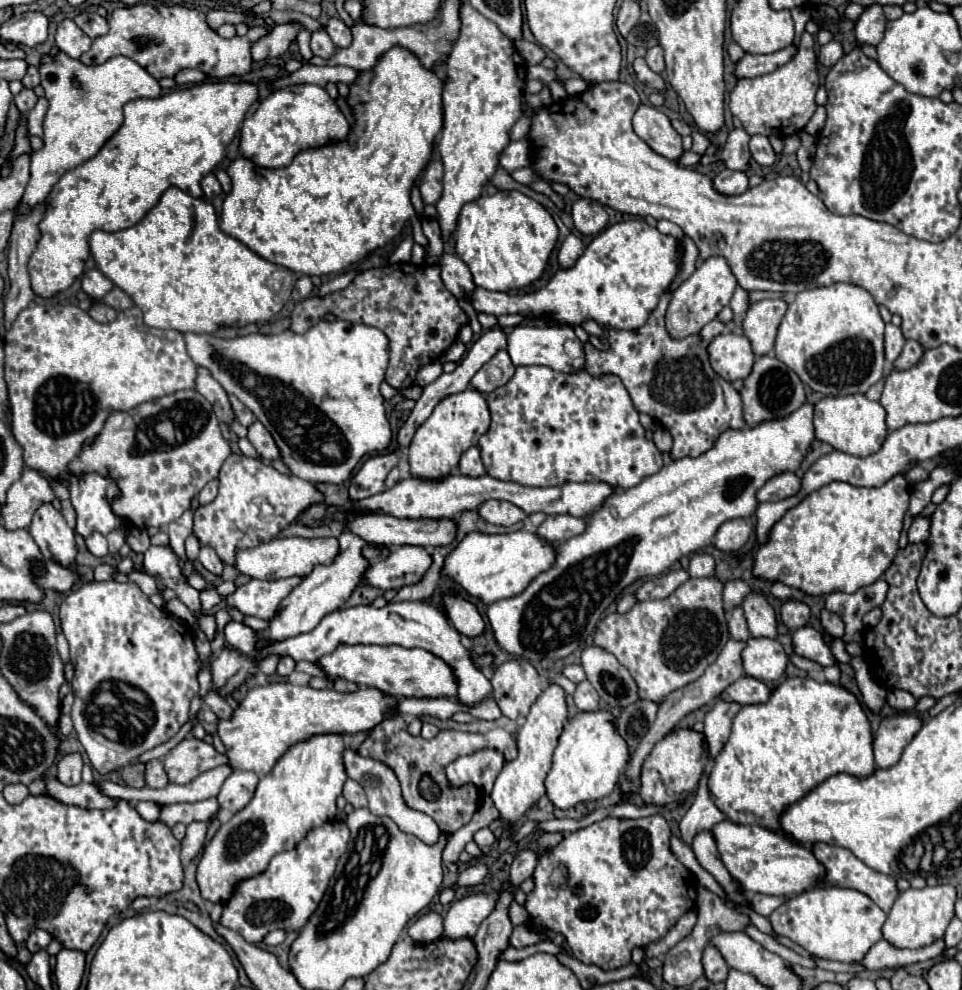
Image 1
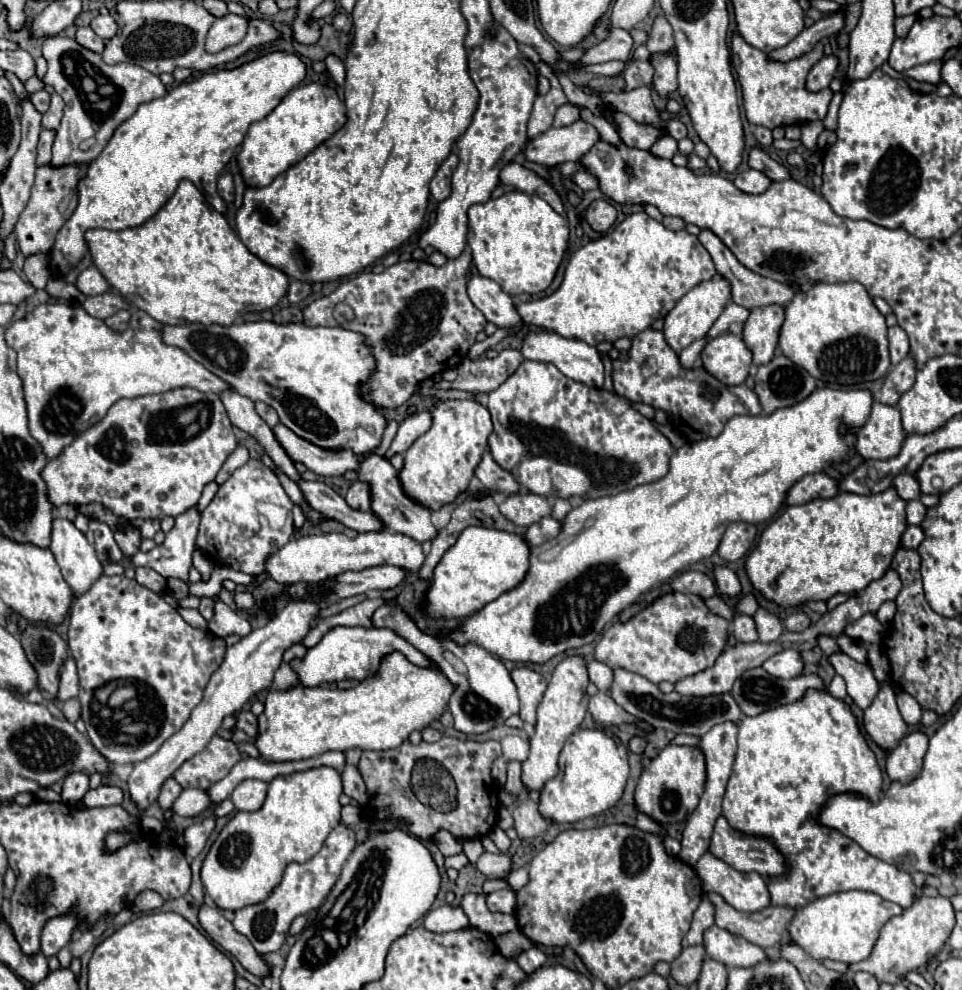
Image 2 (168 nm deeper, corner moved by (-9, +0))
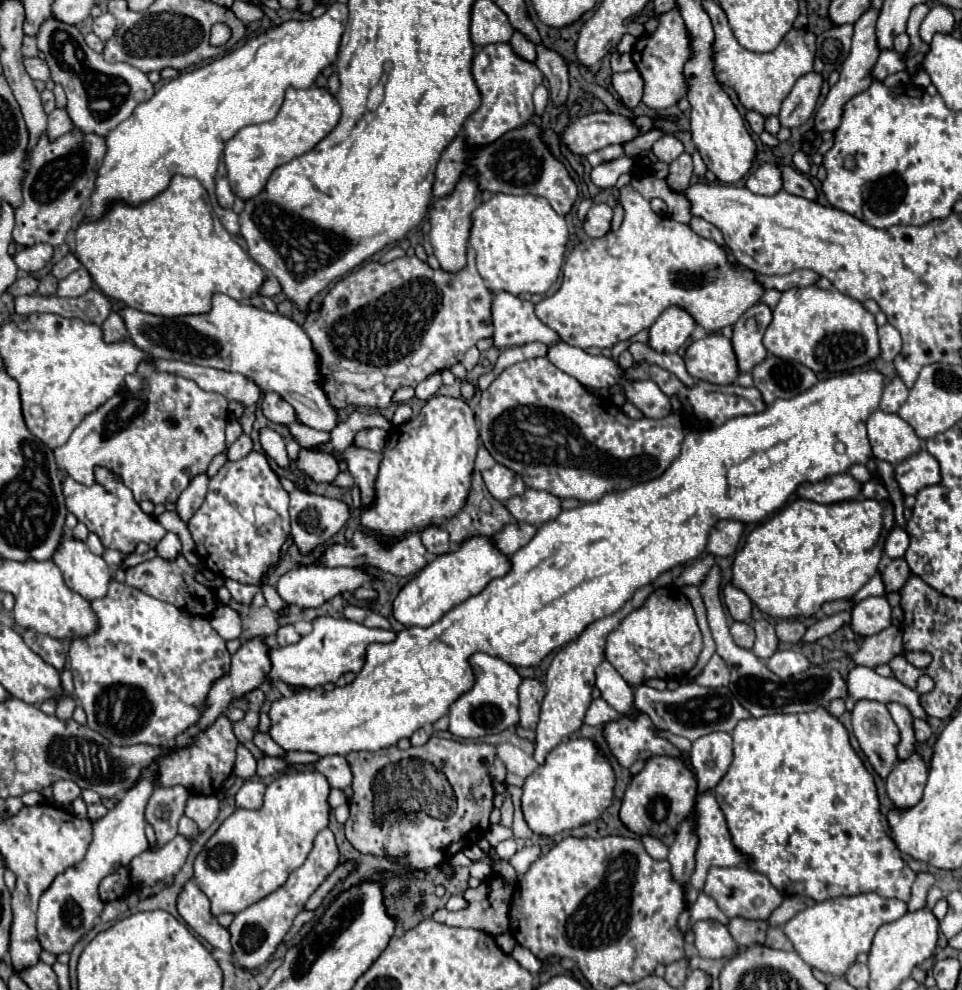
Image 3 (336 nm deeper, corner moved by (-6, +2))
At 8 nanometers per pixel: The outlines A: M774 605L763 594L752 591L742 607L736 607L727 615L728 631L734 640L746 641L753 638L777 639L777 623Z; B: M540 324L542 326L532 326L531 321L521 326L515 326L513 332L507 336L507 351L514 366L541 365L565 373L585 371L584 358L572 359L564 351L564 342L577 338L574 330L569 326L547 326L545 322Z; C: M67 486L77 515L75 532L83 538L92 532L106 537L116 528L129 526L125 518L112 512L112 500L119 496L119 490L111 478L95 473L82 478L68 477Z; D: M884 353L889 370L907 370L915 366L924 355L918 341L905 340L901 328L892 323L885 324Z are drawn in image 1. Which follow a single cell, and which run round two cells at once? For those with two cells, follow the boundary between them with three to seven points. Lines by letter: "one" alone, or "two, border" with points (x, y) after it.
A: two, border (741, 607), (746, 622), (751, 636)
B: one
C: one
D: two, border (907, 340), (903, 344), (900, 354), (889, 365)

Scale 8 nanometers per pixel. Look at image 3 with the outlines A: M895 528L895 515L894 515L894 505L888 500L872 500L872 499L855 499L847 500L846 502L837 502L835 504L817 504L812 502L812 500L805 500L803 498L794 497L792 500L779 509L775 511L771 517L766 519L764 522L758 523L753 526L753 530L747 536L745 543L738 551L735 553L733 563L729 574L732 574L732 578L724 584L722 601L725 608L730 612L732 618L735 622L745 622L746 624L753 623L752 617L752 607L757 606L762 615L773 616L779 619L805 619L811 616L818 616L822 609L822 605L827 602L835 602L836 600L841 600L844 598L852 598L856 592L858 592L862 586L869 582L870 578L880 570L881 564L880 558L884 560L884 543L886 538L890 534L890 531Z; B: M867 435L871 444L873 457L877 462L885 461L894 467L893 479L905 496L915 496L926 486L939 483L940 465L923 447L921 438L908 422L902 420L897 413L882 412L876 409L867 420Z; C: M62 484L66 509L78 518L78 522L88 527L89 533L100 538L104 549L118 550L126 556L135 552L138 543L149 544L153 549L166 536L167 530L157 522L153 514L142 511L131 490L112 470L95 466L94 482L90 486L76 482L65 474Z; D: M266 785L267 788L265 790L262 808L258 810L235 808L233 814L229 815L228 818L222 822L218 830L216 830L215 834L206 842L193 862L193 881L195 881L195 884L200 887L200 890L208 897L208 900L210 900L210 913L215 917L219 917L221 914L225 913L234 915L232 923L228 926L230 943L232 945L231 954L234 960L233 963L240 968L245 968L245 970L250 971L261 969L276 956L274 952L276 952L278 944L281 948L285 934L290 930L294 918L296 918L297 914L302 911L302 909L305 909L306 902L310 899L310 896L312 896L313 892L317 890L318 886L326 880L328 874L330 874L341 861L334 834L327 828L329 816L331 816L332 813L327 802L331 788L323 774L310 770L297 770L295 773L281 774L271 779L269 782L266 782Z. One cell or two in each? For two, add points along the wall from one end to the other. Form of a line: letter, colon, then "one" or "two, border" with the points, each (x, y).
A: two, border (728, 581), (741, 589), (747, 595), (752, 605)
B: two, border (923, 447), (918, 453), (910, 455), (893, 466)
C: one
D: two, border (326, 827), (315, 836), (304, 861), (287, 876), (280, 887), (234, 915)

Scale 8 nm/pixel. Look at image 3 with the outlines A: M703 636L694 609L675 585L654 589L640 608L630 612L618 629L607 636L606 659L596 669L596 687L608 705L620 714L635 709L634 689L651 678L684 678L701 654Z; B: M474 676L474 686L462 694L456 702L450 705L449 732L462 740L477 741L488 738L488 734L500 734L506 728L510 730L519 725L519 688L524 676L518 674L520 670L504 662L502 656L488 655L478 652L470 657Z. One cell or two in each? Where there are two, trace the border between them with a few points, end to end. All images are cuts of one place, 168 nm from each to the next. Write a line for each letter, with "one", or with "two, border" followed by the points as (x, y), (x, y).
A: two, border (605, 660), (619, 673), (632, 687)
B: one

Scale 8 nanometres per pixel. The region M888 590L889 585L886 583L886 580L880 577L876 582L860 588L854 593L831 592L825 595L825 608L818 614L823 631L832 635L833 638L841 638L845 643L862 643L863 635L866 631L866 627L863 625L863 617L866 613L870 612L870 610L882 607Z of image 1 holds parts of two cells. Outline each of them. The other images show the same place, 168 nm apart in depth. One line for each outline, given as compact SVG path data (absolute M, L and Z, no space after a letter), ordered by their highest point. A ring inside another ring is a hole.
M883 577L854 593L831 592L824 597L825 610L842 618L845 624L845 643L862 643L866 631L863 617L870 610L882 607L889 585Z
M822 609L818 614L820 623L822 624L823 631L826 631L833 638L841 638L844 640L845 637L845 624L842 618L833 612Z

